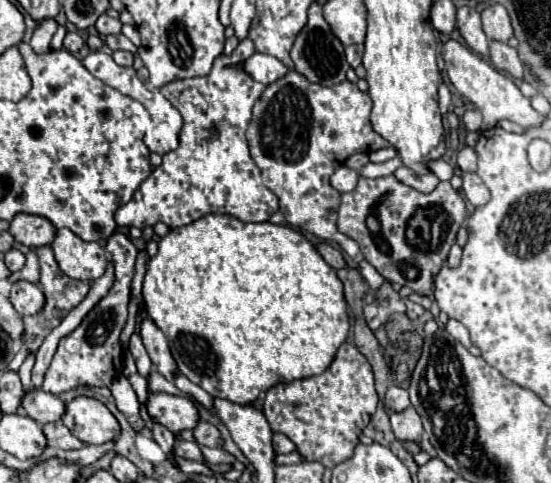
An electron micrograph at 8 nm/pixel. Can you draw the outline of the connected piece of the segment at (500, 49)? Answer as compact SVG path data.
M491 41L489 55L491 55L491 61L497 69L509 73L515 79L523 79L523 63L517 55L517 49L513 49L501 41Z

